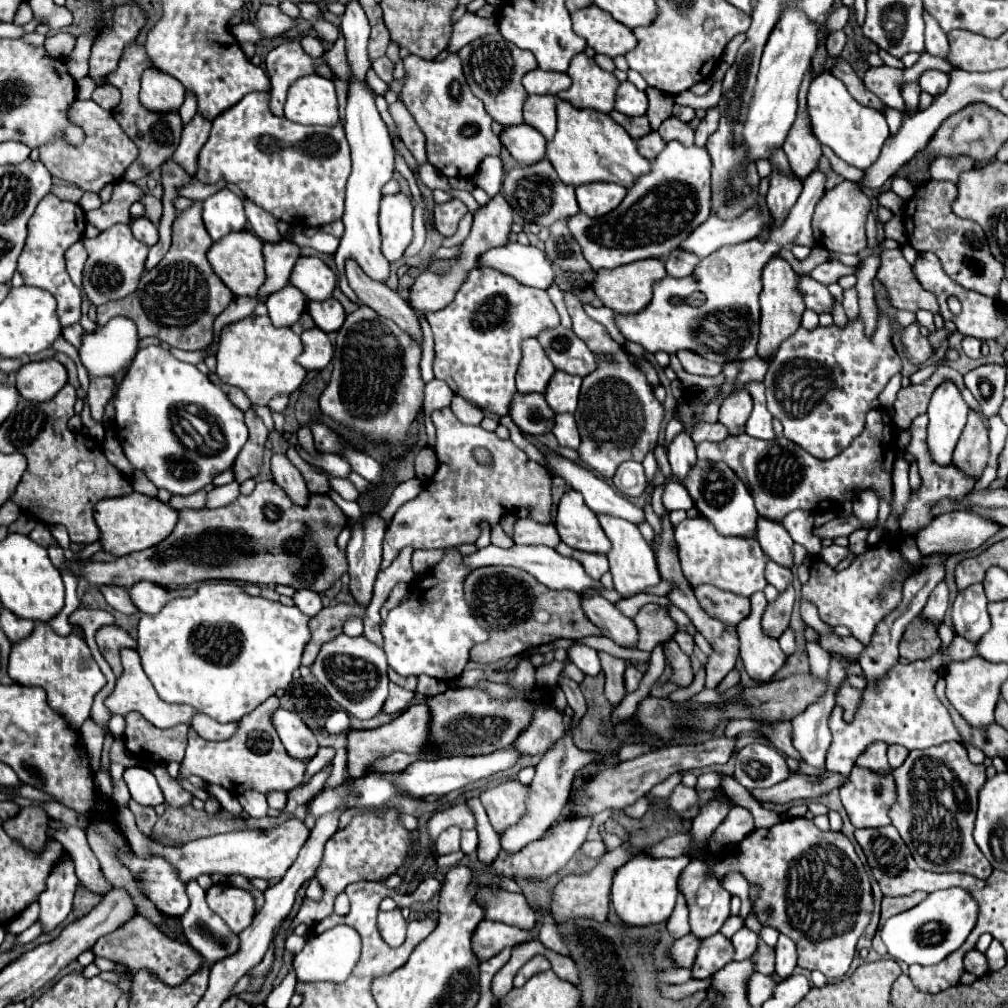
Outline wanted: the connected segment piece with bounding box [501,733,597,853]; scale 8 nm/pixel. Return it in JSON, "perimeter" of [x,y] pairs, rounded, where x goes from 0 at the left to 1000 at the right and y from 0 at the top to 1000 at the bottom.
{"perimeter":[[[564,727],[553,737],[553,741],[549,741],[547,745],[543,745],[539,749],[539,753],[535,755],[533,759],[533,767],[531,767],[531,773],[527,777],[527,789],[523,793],[523,807],[519,809],[519,813],[503,822],[499,828],[497,828],[497,840],[505,846],[509,844],[515,844],[519,838],[523,838],[525,834],[529,832],[535,832],[535,828],[541,824],[541,820],[545,820],[547,814],[551,814],[557,807],[557,803],[561,801],[561,795],[563,795],[563,789],[564,789],[564,777],[568,775],[568,769],[570,765],[574,765],[580,757],[586,757],[592,753],[592,747],[577,745],[572,743],[568,737],[566,737],[566,731]]]}

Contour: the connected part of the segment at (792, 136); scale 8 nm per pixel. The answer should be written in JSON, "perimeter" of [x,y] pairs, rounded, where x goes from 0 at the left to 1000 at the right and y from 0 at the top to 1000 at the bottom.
{"perimeter":[[[799,76],[795,82],[791,118],[789,118],[787,126],[783,128],[783,134],[777,142],[777,150],[781,152],[783,164],[787,166],[787,170],[791,170],[791,174],[795,174],[795,178],[799,178],[803,174],[803,170],[807,170],[811,166],[813,158],[816,156],[814,142],[807,134],[803,114],[801,114],[801,86],[803,86],[803,82],[805,82],[805,76]]]}

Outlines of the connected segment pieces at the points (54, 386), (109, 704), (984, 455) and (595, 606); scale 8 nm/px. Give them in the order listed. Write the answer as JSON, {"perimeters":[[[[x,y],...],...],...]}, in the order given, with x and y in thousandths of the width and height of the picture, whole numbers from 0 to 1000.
{"perimeters":[[[[31,358],[17,368],[17,386],[29,398],[49,398],[66,382],[66,366],[55,358]]],[[[124,644],[120,646],[120,656],[122,656],[122,670],[116,674],[116,680],[112,684],[112,688],[104,693],[104,701],[112,707],[112,709],[126,709],[130,705],[138,705],[144,713],[148,713],[148,717],[152,717],[154,721],[158,723],[168,723],[168,721],[174,721],[174,719],[189,719],[191,711],[193,711],[193,703],[191,701],[184,701],[184,699],[170,699],[170,697],[164,697],[152,678],[148,678],[148,672],[144,670],[142,666],[142,660],[140,660],[140,652],[134,644]]],[[[961,408],[959,422],[953,430],[953,436],[945,447],[945,459],[955,463],[959,471],[973,473],[981,457],[981,426],[971,410]]],[[[588,590],[578,594],[580,610],[596,624],[600,632],[610,636],[616,642],[632,642],[634,624],[628,614],[616,610],[608,598],[598,594],[596,590]]]]}

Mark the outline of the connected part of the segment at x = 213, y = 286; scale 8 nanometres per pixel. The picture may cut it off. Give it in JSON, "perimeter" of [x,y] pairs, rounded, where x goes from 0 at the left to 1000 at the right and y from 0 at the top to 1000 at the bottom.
{"perimeter":[[[193,199],[193,203],[186,209],[180,209],[172,221],[172,241],[166,249],[166,253],[150,267],[144,269],[136,289],[126,293],[124,297],[108,299],[96,305],[96,320],[106,320],[112,313],[124,313],[130,314],[136,320],[138,334],[158,334],[160,338],[168,340],[170,344],[184,346],[184,348],[193,348],[193,346],[203,346],[211,338],[211,316],[231,299],[229,287],[215,275],[211,265],[205,259],[205,249],[211,243],[199,215],[199,199]]]}

